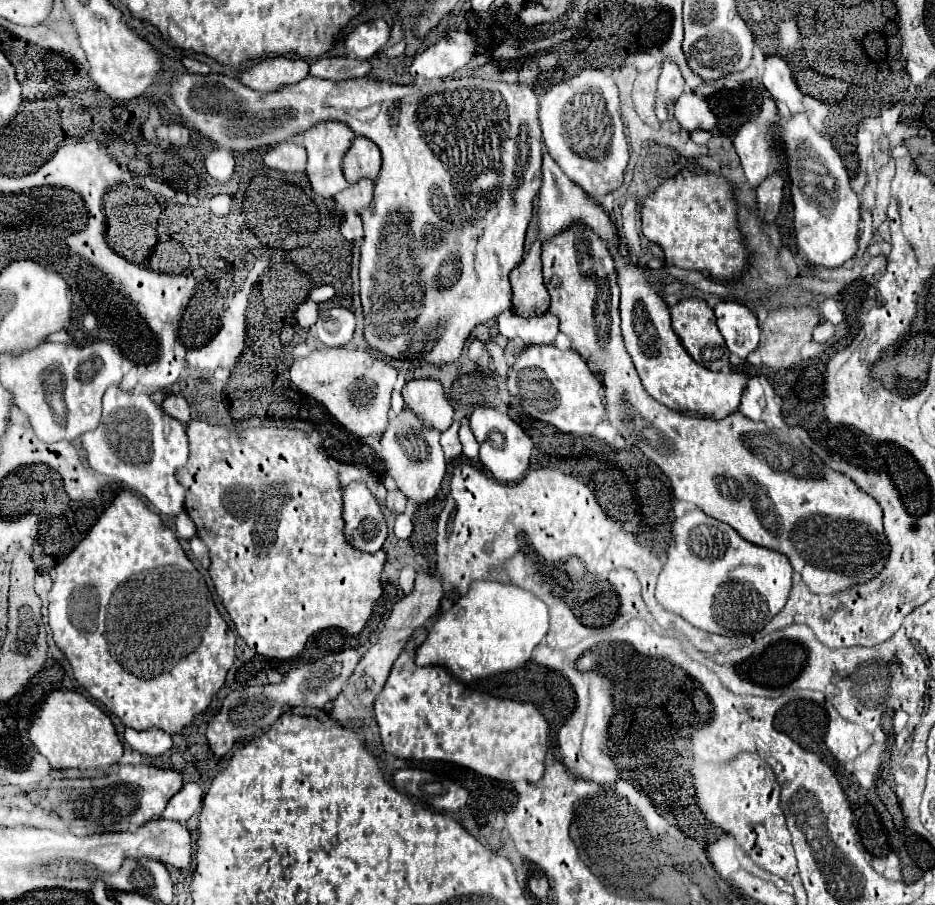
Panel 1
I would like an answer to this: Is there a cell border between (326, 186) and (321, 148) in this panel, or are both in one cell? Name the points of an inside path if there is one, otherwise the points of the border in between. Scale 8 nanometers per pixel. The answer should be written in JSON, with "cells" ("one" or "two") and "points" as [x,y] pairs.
{"cells":"one","points":[[324,186]]}

